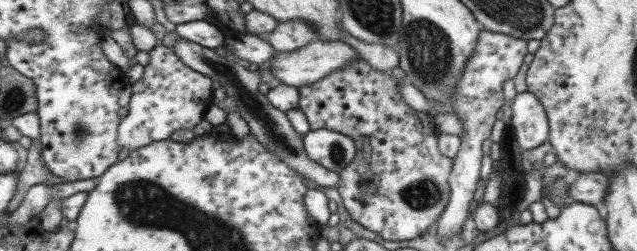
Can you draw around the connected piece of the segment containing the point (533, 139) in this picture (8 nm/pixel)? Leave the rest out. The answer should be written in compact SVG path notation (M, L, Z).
M533 93L517 94L511 108L513 132L523 150L535 149L548 141L550 127L547 113Z

